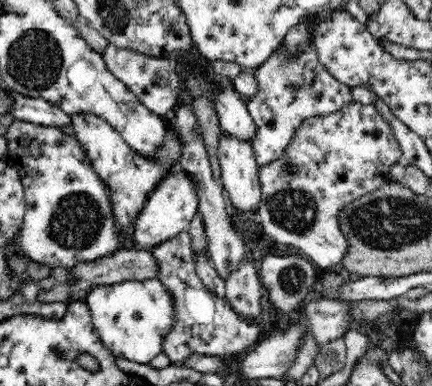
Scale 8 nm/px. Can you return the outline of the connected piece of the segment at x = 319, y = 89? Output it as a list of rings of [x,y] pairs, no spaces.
[[[313,42],[299,50],[296,56],[287,56],[285,46],[277,46],[275,51],[252,71],[257,80],[258,93],[246,105],[257,126],[255,139],[251,142],[255,160],[260,167],[277,161],[285,154],[301,123],[311,117],[330,115],[354,102],[352,89],[335,79],[319,62]]]

